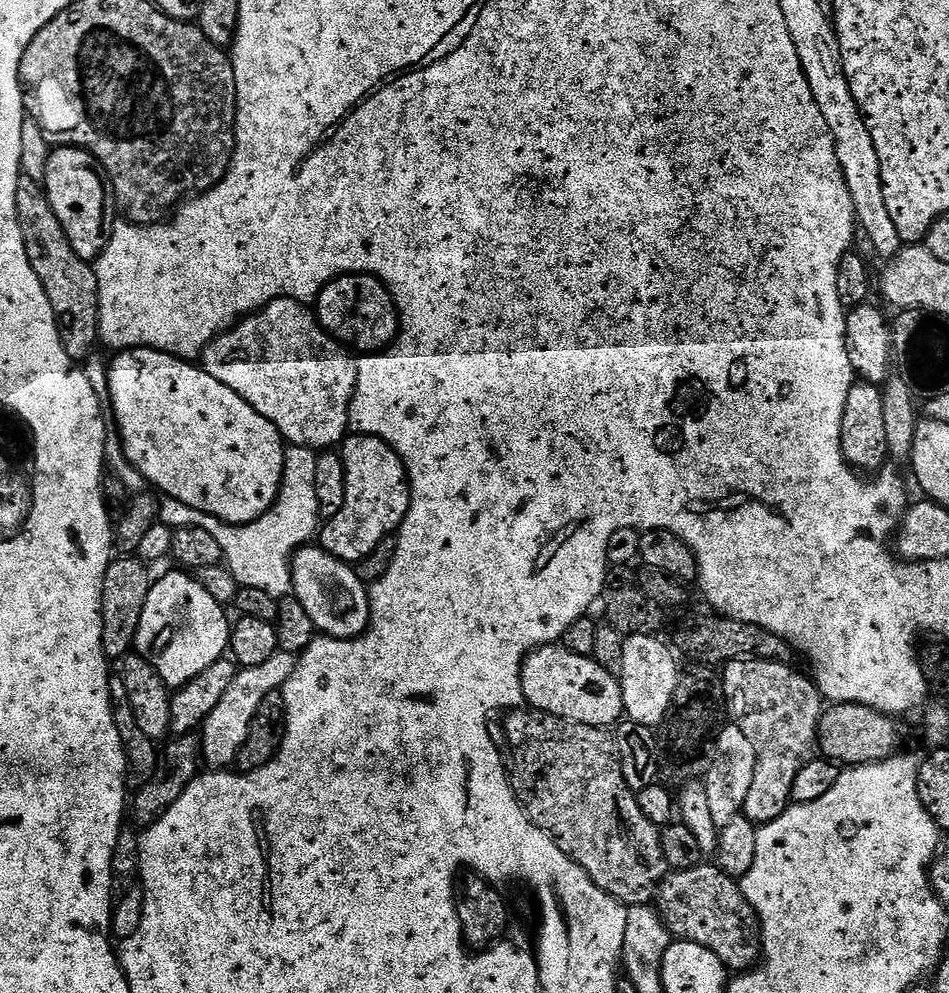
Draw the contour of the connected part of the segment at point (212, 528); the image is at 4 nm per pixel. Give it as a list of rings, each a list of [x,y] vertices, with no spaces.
[[[291,445],[284,454],[283,478],[278,498],[270,510],[249,524],[226,523],[168,497],[160,500],[157,519],[173,530],[198,528],[209,531],[222,548],[223,561],[239,587],[263,590],[276,599],[289,596],[293,591],[292,557],[317,535],[322,522],[318,510],[318,494],[315,493],[317,458],[315,449]]]

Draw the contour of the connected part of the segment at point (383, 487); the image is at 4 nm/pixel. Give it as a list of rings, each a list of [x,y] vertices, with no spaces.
[[[349,435],[342,445],[342,455],[346,466],[346,502],[342,502],[342,510],[323,525],[318,544],[331,555],[355,566],[382,538],[399,529],[408,513],[412,490],[408,487],[404,459],[376,436]]]

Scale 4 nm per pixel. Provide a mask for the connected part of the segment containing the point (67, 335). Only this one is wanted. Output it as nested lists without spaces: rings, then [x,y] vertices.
[[[20,175],[16,191],[16,213],[22,226],[22,238],[30,266],[34,266],[34,274],[38,274],[38,282],[42,282],[42,290],[46,290],[46,298],[50,298],[50,306],[56,315],[62,346],[71,360],[83,362],[93,355],[95,348],[92,347],[98,344],[100,334],[96,269],[89,261],[74,254],[74,246],[70,246],[66,230],[62,230],[62,222],[58,222],[54,206],[50,206],[41,181]]]

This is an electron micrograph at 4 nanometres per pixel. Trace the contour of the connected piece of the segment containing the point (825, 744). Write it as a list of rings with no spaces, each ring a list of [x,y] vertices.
[[[832,704],[825,707],[820,725],[818,726],[818,752],[823,759],[830,760],[841,766],[855,766],[857,764],[875,764],[878,760],[888,760],[891,756],[897,755],[900,748],[900,728],[895,719],[887,716],[884,712],[874,710],[870,706],[861,704]]]

